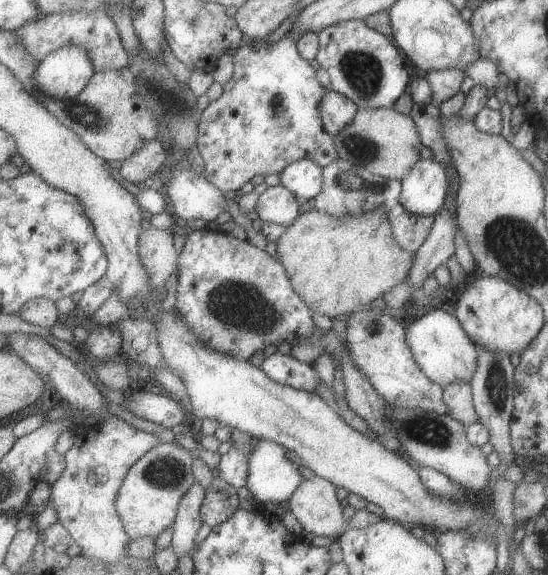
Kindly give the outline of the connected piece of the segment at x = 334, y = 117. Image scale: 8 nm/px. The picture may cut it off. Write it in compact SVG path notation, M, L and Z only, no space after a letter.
M330 88L322 104L324 125L334 137L337 137L356 121L359 111L359 105L355 101Z

